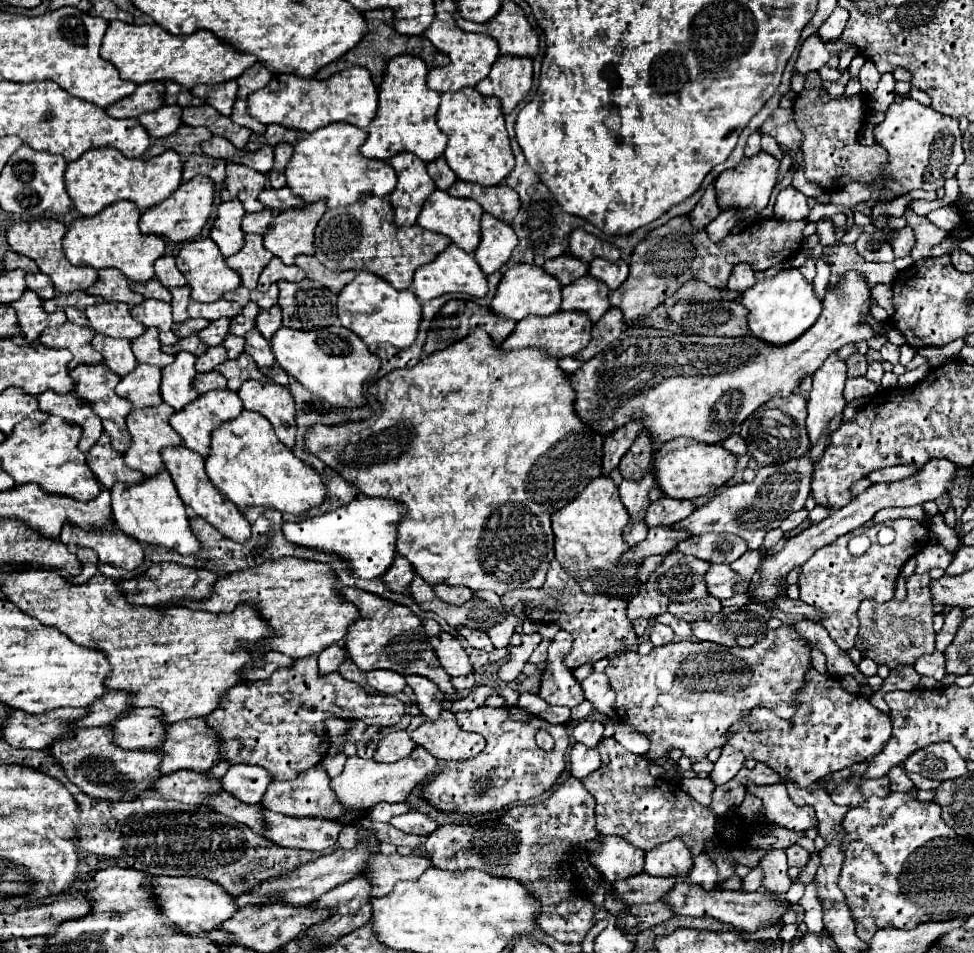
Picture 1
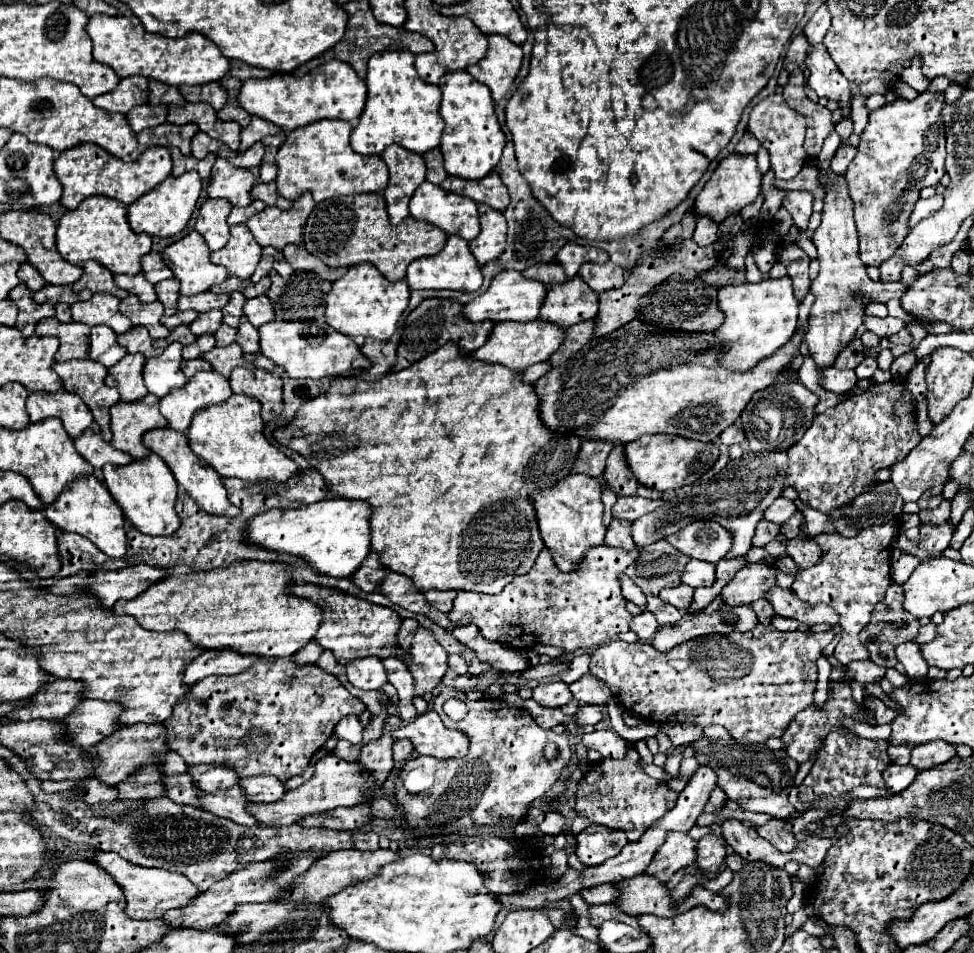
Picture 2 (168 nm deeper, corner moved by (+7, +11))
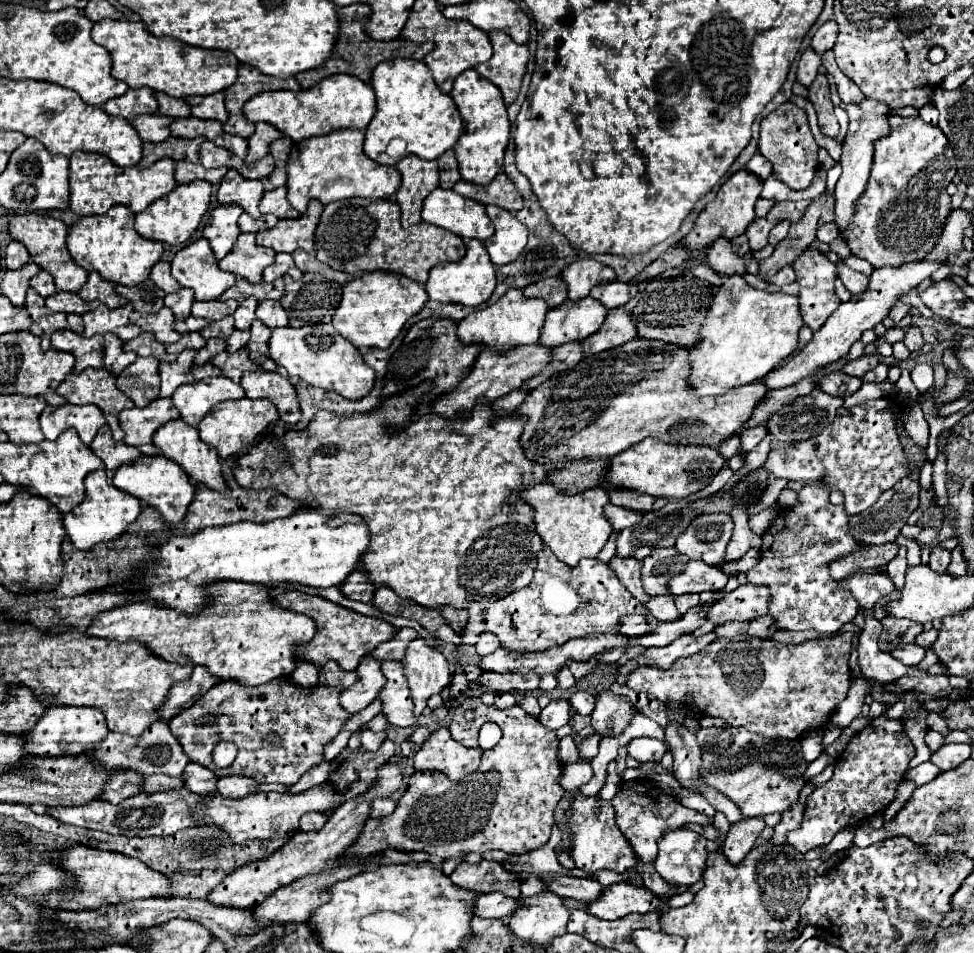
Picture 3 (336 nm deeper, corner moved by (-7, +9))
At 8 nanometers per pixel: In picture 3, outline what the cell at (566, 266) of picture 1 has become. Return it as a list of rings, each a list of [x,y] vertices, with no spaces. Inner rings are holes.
[[[551,278],[551,280],[541,280],[539,284],[531,284],[527,290],[523,290],[523,296],[543,298],[549,308],[555,308],[567,300],[567,288],[563,288],[563,280]]]

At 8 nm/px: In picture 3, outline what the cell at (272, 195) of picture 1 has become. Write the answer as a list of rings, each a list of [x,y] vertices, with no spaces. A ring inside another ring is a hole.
[[[279,186],[279,188],[271,190],[271,192],[265,192],[265,196],[263,196],[261,204],[259,204],[261,214],[275,214],[279,220],[283,220],[283,218],[299,218],[299,212],[295,212],[291,208],[285,194],[287,194],[285,186]]]

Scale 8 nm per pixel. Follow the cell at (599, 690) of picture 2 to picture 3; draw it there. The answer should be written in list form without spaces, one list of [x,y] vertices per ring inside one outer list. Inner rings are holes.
[[[575,692],[571,698],[571,708],[581,716],[589,716],[595,708],[595,698],[589,692]]]

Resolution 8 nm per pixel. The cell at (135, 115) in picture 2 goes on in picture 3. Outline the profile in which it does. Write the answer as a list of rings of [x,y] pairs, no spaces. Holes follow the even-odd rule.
[[[151,114],[151,116],[137,116],[131,120],[133,128],[137,130],[139,138],[145,142],[163,142],[169,138],[169,124],[171,118],[161,116],[161,114]]]

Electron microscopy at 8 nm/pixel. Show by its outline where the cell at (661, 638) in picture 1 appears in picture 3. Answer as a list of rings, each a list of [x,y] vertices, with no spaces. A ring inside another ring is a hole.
[[[633,614],[633,616],[623,616],[619,618],[619,634],[623,636],[643,636],[649,630],[649,624],[645,622],[645,616]]]

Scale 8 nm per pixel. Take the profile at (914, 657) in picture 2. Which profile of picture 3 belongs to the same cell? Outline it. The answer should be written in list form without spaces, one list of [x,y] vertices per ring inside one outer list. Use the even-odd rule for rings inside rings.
[[[899,644],[899,648],[893,648],[889,654],[905,666],[917,666],[925,656],[925,648],[917,644]]]

